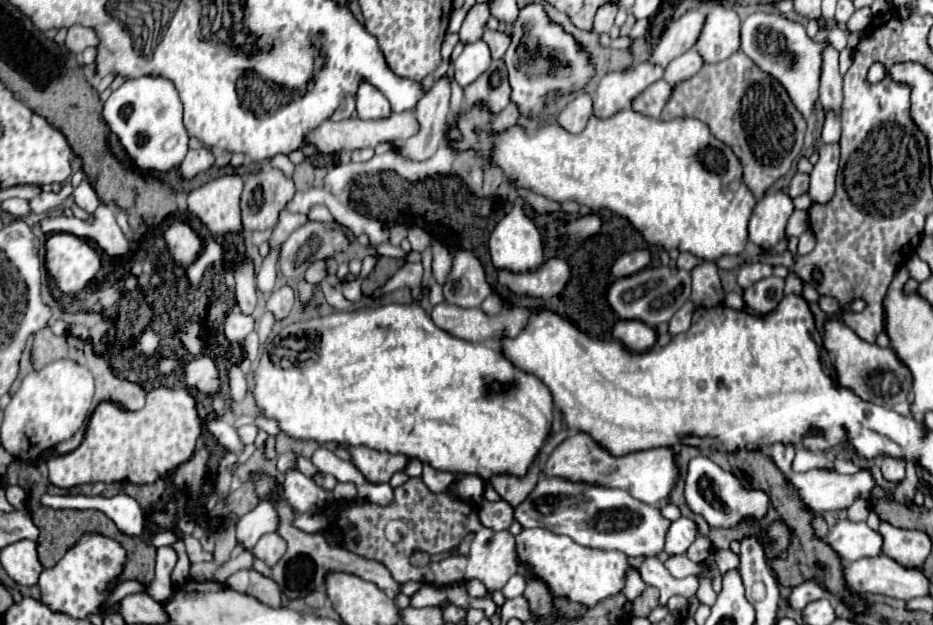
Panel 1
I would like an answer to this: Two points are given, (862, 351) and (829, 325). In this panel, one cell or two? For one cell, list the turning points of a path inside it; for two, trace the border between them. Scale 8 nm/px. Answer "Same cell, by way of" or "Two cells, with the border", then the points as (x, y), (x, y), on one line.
Same cell, by way of (846, 337)

